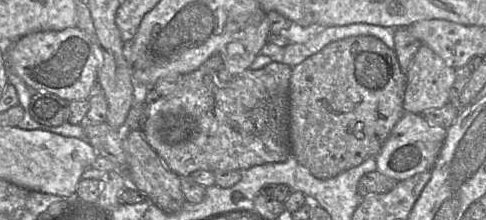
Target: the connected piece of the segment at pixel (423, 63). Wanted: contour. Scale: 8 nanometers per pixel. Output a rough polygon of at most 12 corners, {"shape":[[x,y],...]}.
{"shape":[[422,44],[406,71],[405,113],[450,103],[455,69]]}

